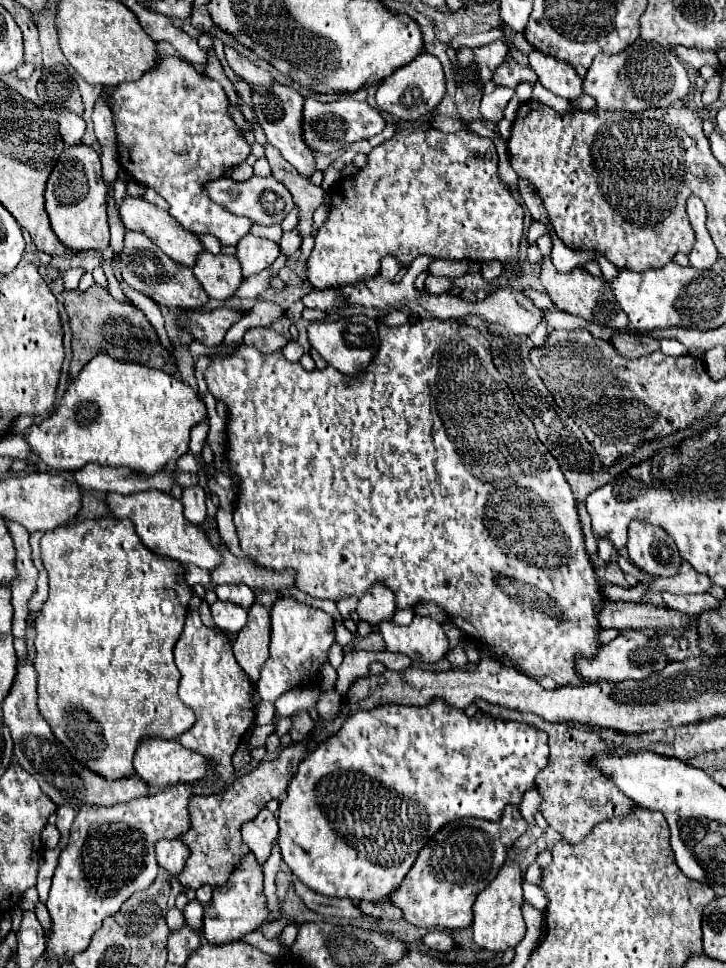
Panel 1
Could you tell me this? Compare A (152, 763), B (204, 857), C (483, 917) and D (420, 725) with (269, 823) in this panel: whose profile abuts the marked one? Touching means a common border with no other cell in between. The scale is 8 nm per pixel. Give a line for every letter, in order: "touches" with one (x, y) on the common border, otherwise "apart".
A: apart
B: touches (248, 822)
C: apart
D: touches (278, 828)

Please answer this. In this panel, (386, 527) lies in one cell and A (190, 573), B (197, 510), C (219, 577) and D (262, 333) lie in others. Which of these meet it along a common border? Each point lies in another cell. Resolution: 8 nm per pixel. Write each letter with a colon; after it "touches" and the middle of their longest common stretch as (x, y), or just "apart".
A: apart
B: apart
C: touches (280, 571)
D: touches (260, 350)

